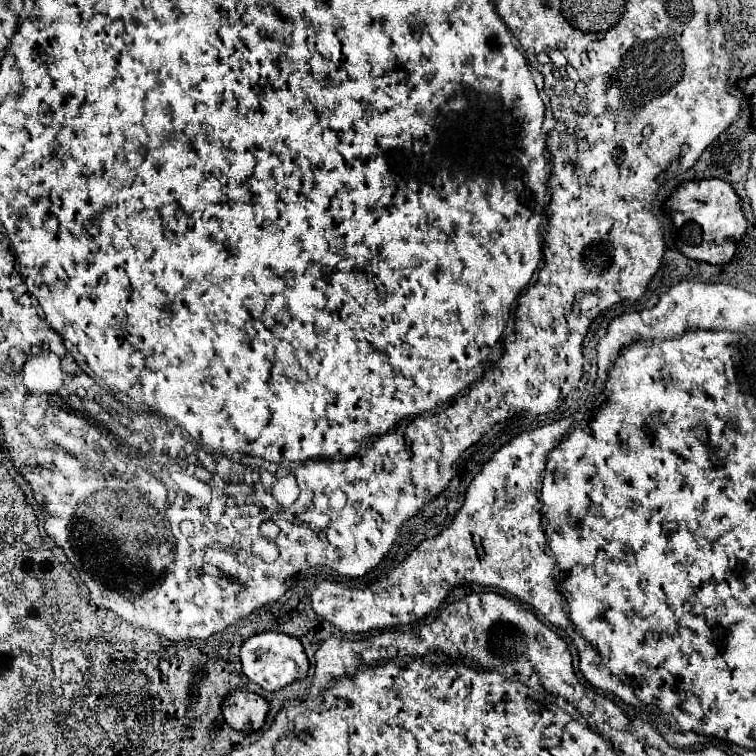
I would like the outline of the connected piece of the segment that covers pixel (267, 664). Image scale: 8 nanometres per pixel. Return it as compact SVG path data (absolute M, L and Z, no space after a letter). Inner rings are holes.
M265 631L249 637L241 645L241 663L243 663L243 673L253 683L261 685L265 691L279 691L291 681L303 679L309 671L309 661L303 651L303 645L295 637L275 631Z

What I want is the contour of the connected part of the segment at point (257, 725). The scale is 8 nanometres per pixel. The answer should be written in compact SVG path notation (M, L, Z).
M235 689L225 697L221 709L225 721L233 729L241 733L253 733L263 727L269 703L257 693L251 693L247 689Z

